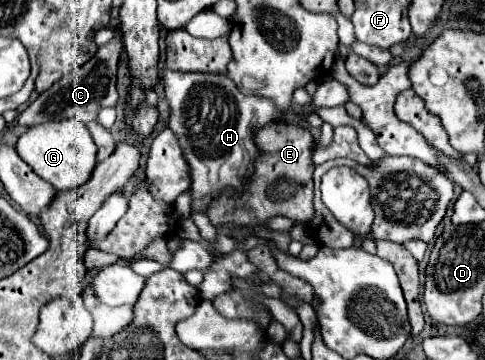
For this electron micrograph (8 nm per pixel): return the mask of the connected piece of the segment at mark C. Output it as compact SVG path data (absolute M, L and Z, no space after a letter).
M119 25L115 28L115 39L101 48L91 61L87 61L81 69L77 69L73 75L63 77L63 81L55 83L47 93L41 93L17 119L17 125L23 129L47 123L47 121L63 121L63 119L79 119L83 123L95 121L99 109L103 107L115 107L117 103L117 89L115 89L115 73L119 55L123 51L122 35Z

